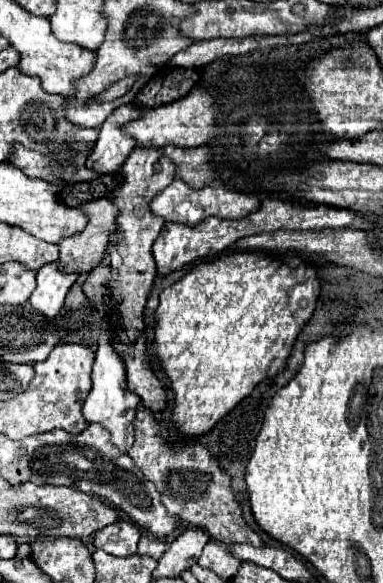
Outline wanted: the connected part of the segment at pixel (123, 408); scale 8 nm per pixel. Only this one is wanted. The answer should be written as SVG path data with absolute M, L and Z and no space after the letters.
M103 332L99 336L99 348L97 348L91 378L93 378L93 390L87 396L87 402L83 406L83 416L87 418L87 422L97 422L105 430L109 430L111 438L113 438L113 444L121 452L127 452L133 444L133 420L135 420L135 410L133 408L137 408L141 404L141 400L139 400L139 396L135 396L133 392L127 390L123 358L111 346L111 340L109 340L107 332Z

